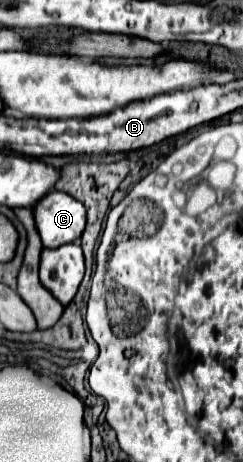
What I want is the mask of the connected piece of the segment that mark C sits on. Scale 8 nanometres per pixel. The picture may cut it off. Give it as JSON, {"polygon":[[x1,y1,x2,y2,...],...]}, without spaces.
{"polygon":[[52,190,34,206,34,218,46,248,74,242,86,228,86,208,66,192]]}

